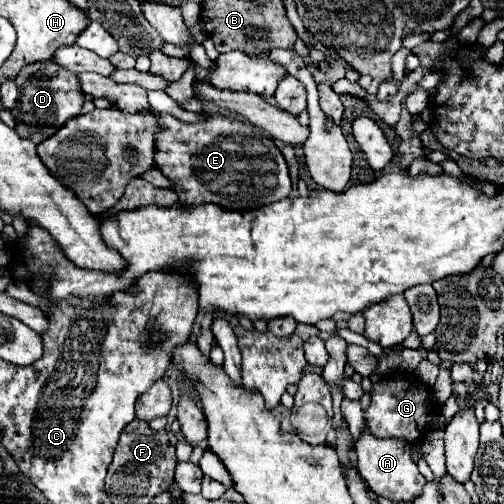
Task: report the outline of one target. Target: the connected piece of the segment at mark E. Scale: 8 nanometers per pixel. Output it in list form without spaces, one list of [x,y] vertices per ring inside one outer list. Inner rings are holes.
[[[155,112],[155,114],[165,126],[165,130],[159,134],[159,140],[157,140],[159,148],[155,152],[155,164],[169,180],[175,182],[175,190],[179,192],[179,202],[183,206],[215,202],[229,210],[251,210],[251,208],[259,208],[263,204],[271,204],[289,196],[291,180],[289,180],[287,164],[275,144],[263,144],[269,138],[267,132],[239,120],[219,116],[219,114],[209,114],[207,122],[201,122],[195,126],[179,122],[171,114],[161,114],[161,112]]]

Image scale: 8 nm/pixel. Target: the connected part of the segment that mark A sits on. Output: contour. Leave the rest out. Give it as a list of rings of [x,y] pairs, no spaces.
[[[363,426],[359,440],[355,442],[357,452],[357,468],[361,476],[367,480],[367,486],[371,492],[381,494],[389,500],[413,500],[423,492],[425,476],[419,472],[417,464],[411,458],[411,444],[403,438],[379,438],[369,432],[367,426]]]

